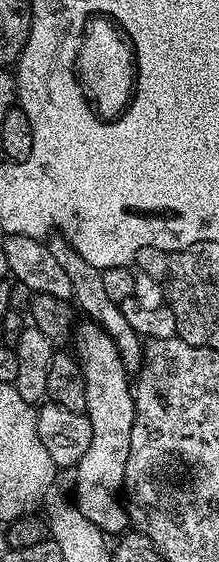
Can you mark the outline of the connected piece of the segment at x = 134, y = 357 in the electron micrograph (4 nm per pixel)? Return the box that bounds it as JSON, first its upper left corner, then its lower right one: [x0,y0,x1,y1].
[47,238,143,372]

